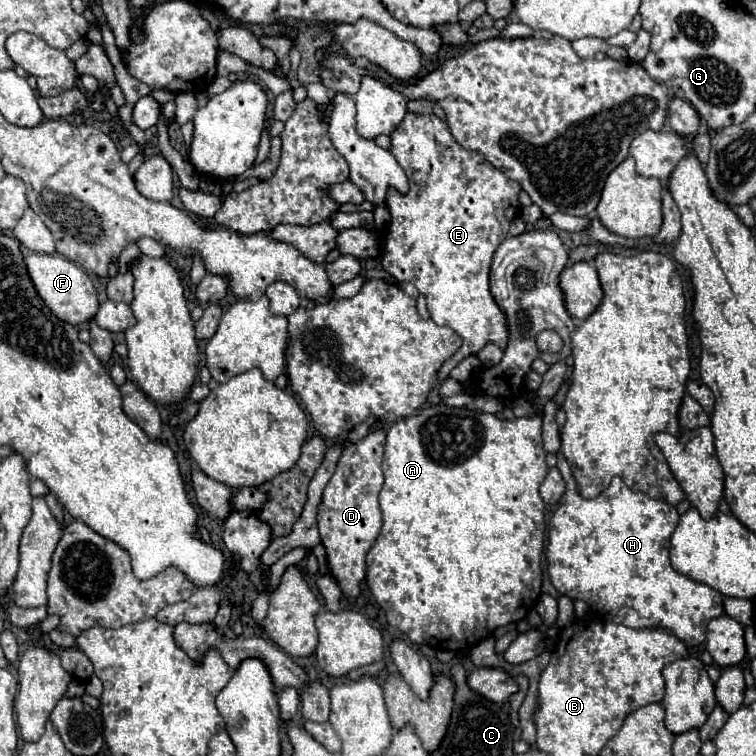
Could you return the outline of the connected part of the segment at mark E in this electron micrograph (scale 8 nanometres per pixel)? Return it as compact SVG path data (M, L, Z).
M408 112L402 124L390 134L392 148L390 152L404 168L408 180L420 188L418 196L412 202L404 202L404 196L396 190L388 192L388 210L390 210L390 226L386 228L386 246L382 252L382 268L392 274L398 282L412 282L418 292L426 296L430 318L438 326L448 326L456 334L462 336L460 350L444 362L438 372L438 378L444 380L450 370L466 356L478 354L486 344L498 344L498 348L506 350L508 344L508 328L506 328L506 314L496 304L488 276L490 276L490 262L500 246L500 242L508 236L510 222L518 216L518 194L520 184L506 178L500 170L488 164L478 152L464 150L450 134L448 126L432 116L412 114Z

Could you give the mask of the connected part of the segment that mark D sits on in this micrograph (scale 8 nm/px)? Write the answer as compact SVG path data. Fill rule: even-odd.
M376 428L364 440L350 444L338 462L334 476L324 488L322 502L318 506L318 530L326 548L330 574L340 584L342 592L350 598L360 596L362 582L366 580L366 552L374 546L374 540L382 530L382 512L378 506L378 494L384 484L380 462L384 456L386 432Z

